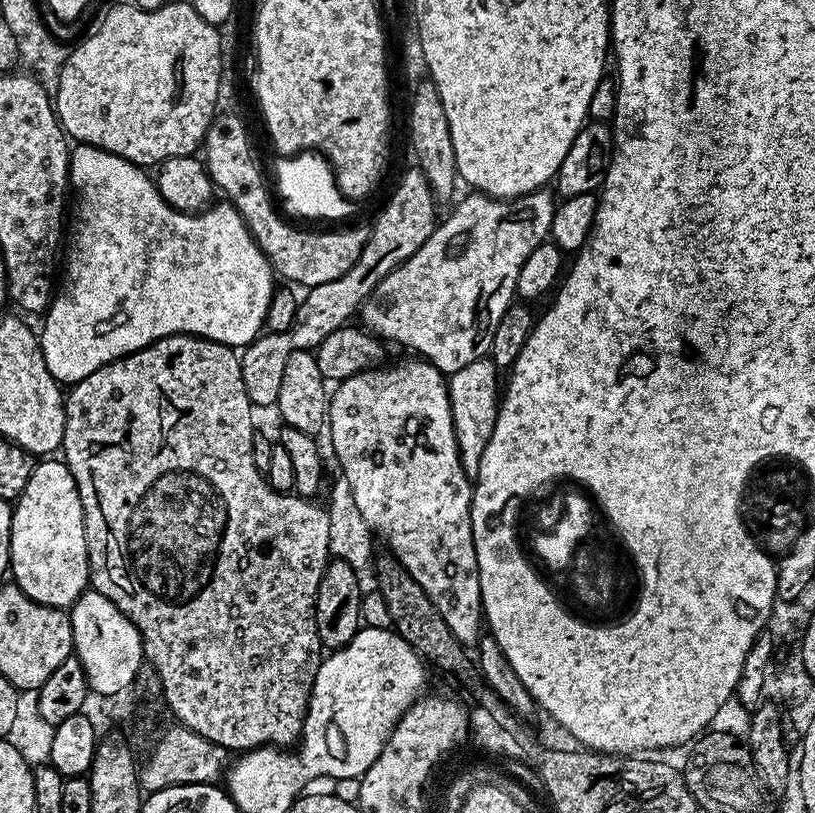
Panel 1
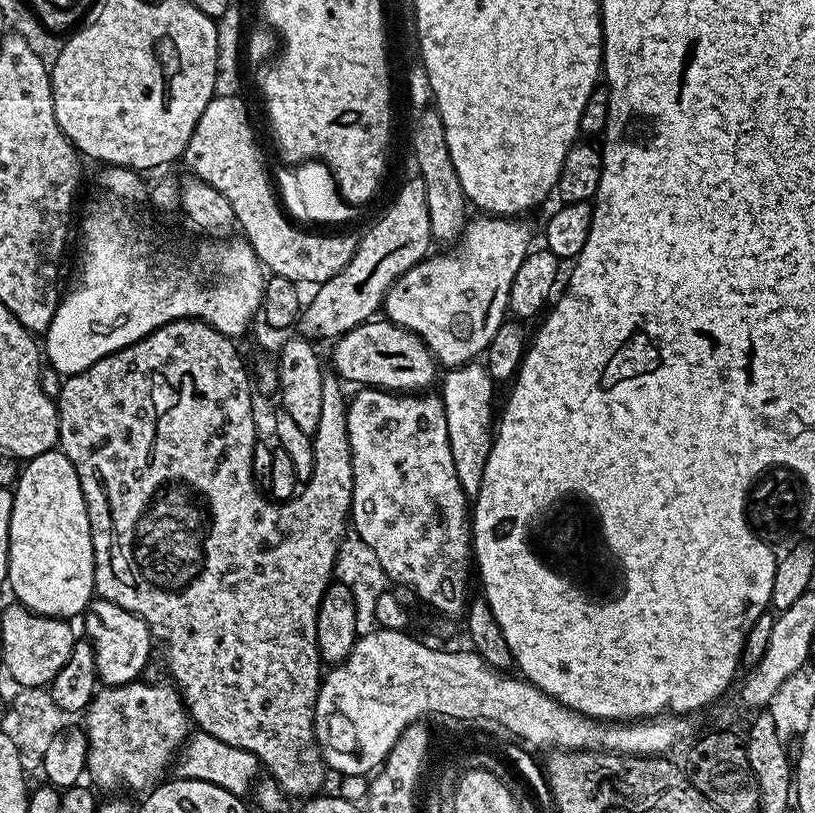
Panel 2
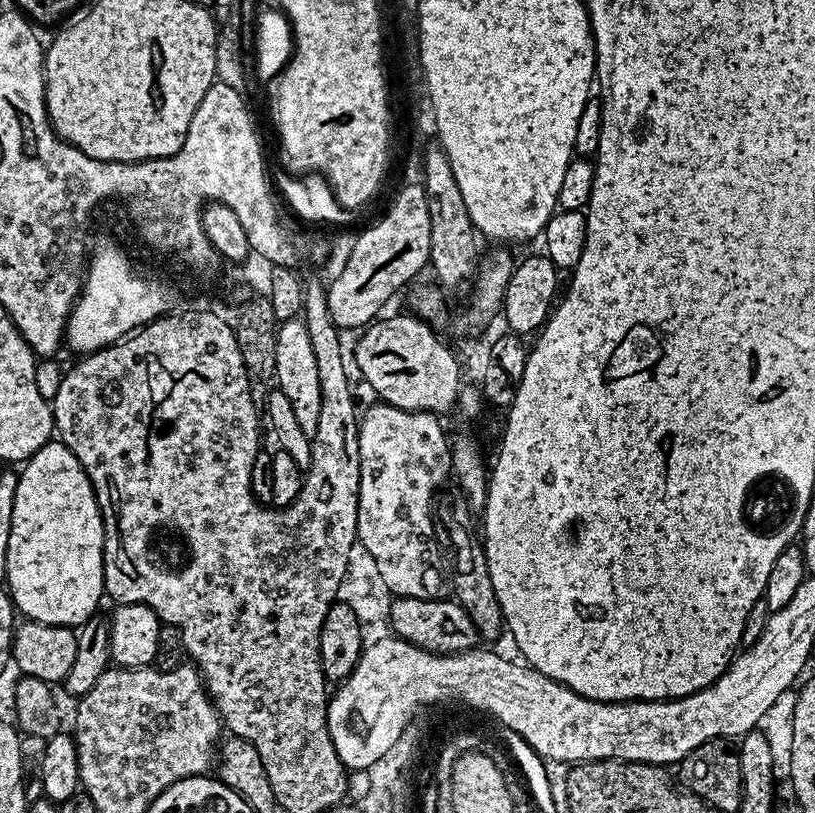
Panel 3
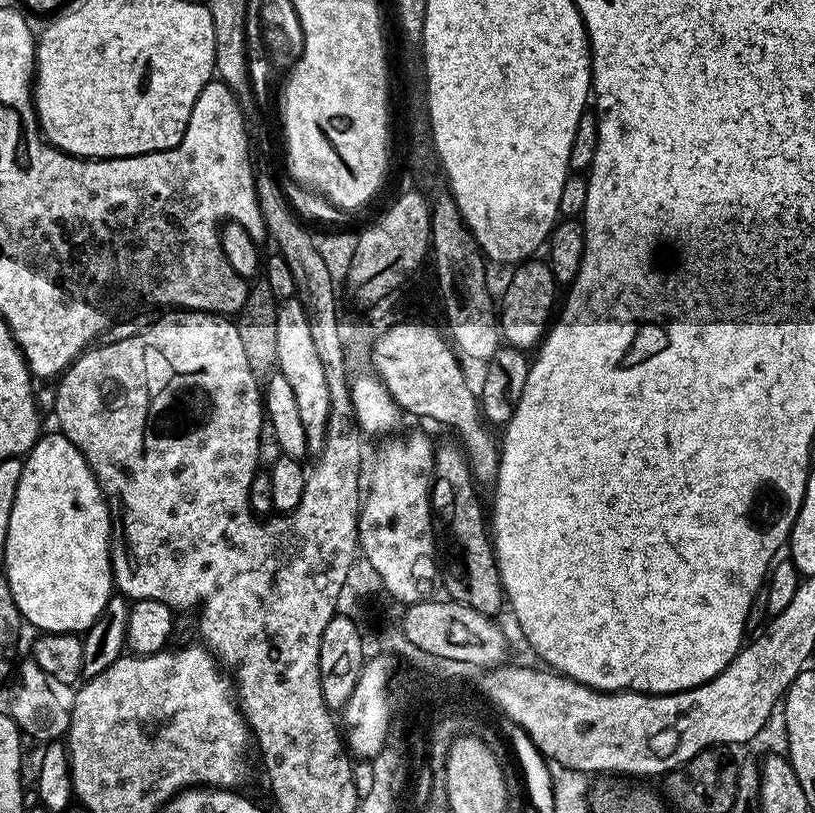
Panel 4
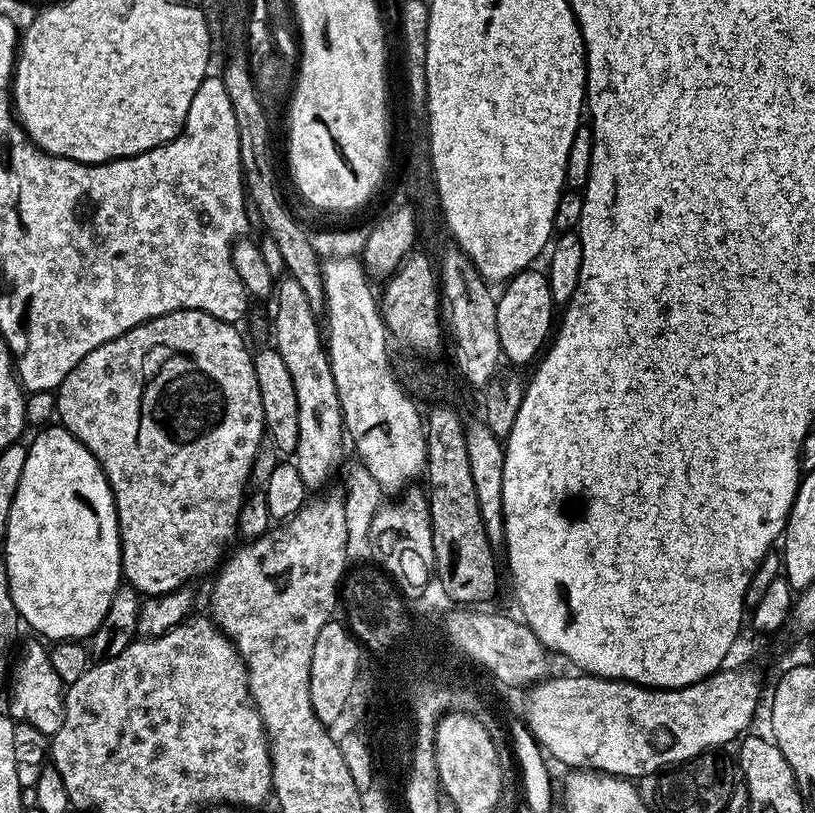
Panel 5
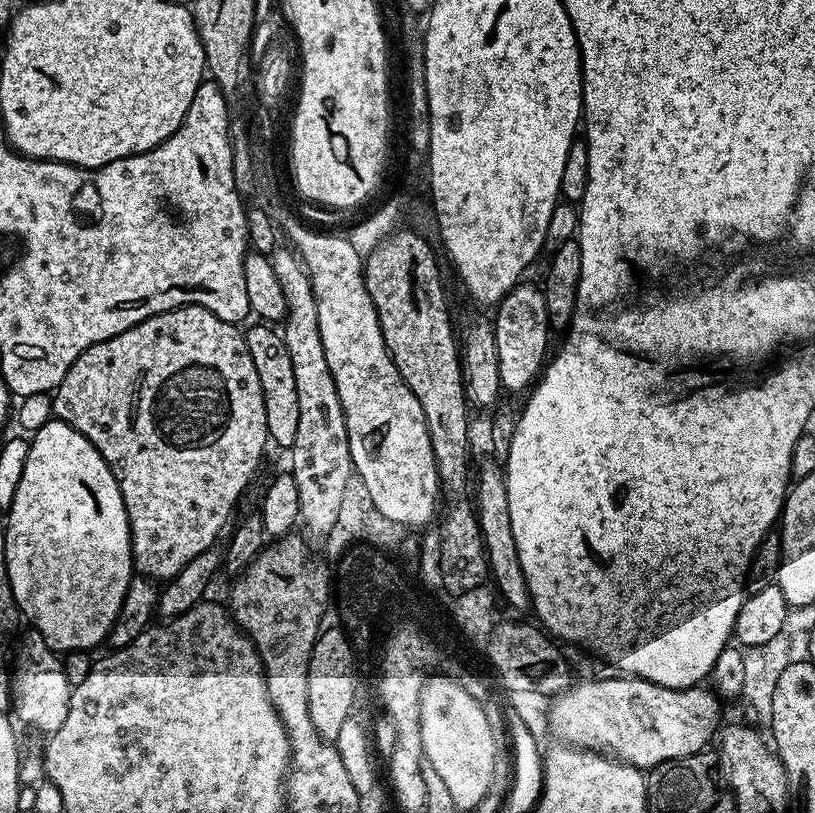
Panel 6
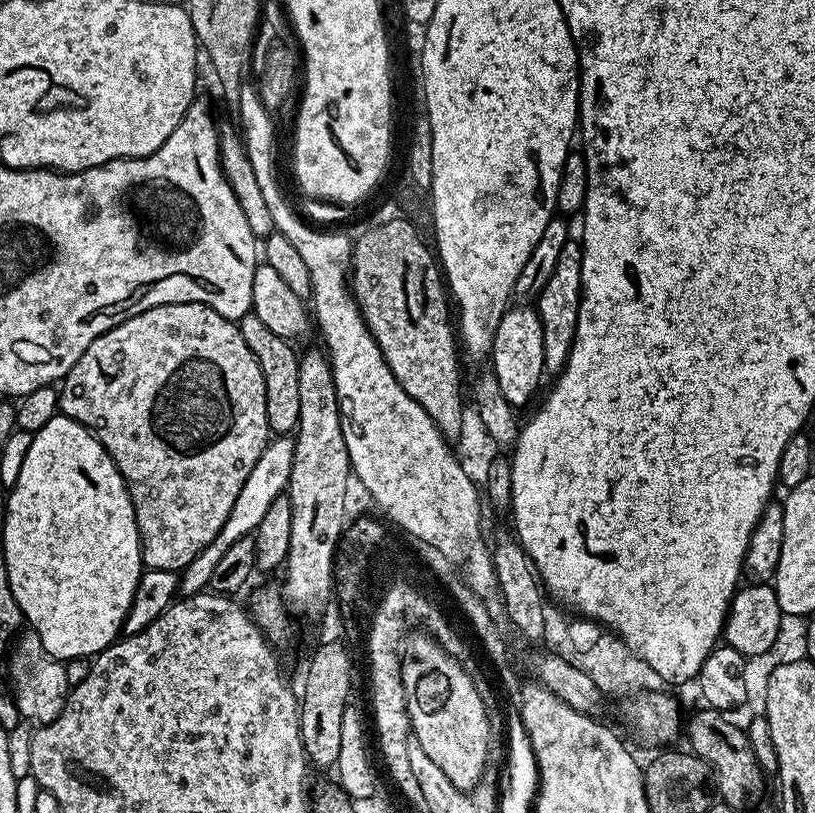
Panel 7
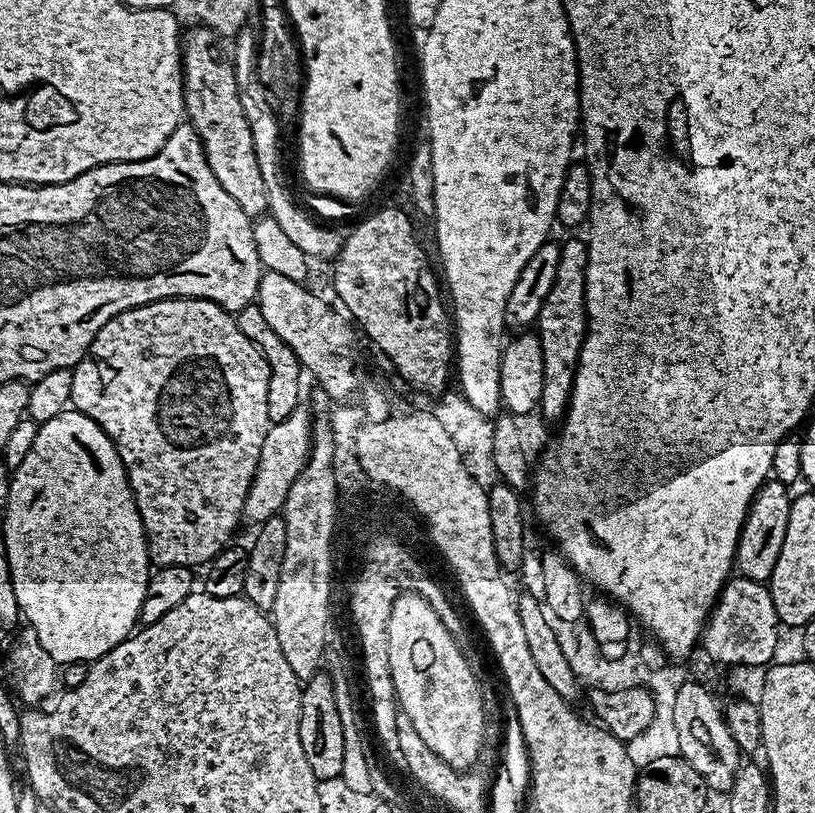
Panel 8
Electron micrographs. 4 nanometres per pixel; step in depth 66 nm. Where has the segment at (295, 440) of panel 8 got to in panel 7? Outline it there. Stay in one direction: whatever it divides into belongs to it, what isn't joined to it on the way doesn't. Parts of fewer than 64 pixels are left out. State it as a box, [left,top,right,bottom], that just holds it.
[179,434,295,597]

